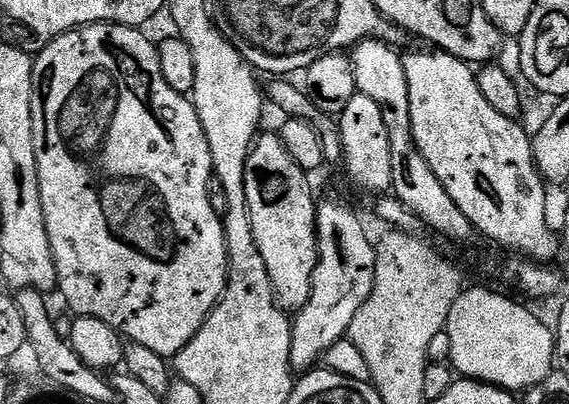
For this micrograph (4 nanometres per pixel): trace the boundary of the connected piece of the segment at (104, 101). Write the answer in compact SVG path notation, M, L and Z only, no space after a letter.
M89 23L86 27L76 27L70 31L66 31L63 35L56 35L50 40L51 43L43 52L40 53L39 59L34 60L33 71L37 78L33 83L33 94L31 97L31 116L33 117L33 149L35 150L35 164L37 165L37 177L39 178L39 196L41 197L41 209L45 217L45 229L49 233L49 245L53 249L53 261L57 269L58 294L63 294L63 299L69 306L75 310L76 316L88 315L89 317L97 317L101 321L105 321L105 325L109 325L114 331L122 333L130 342L137 345L145 345L145 349L153 349L153 353L164 357L173 357L181 349L185 349L185 345L189 345L189 341L201 329L201 325L207 319L207 315L214 309L218 303L223 290L227 284L227 246L225 245L225 233L223 232L223 221L220 212L215 212L215 207L211 204L211 183L213 187L213 157L209 153L209 141L205 137L205 129L203 122L197 117L195 107L191 104L190 98L186 94L173 90L169 85L169 81L165 81L163 70L161 69L161 61L159 60L159 47L151 44L149 40L143 36L142 30L134 27L120 27L117 23Z

